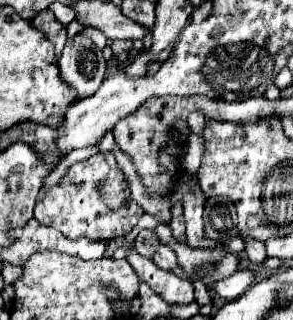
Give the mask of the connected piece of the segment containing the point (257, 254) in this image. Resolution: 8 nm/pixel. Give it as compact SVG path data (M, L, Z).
M244 239L246 243L246 255L250 261L256 261L256 263L264 263L266 259L266 245L256 241L256 239Z

